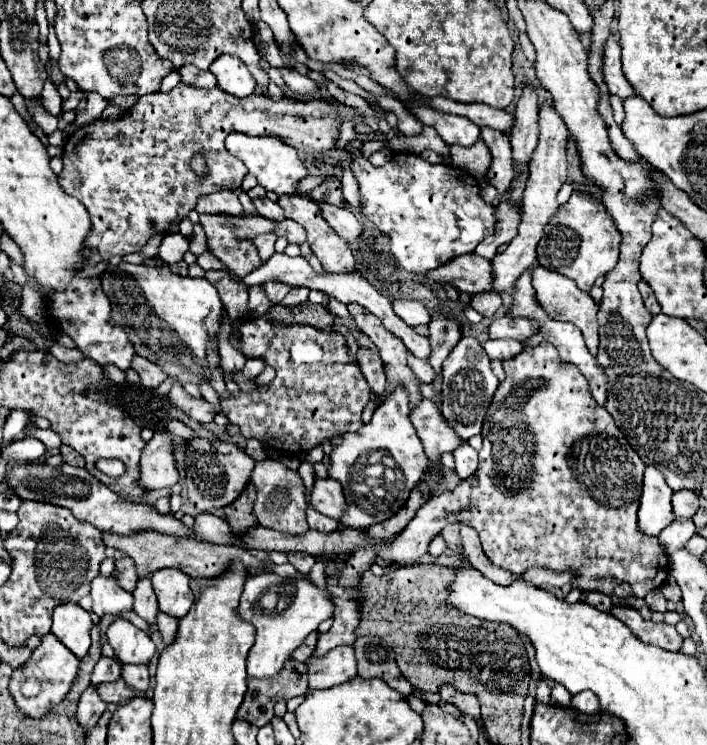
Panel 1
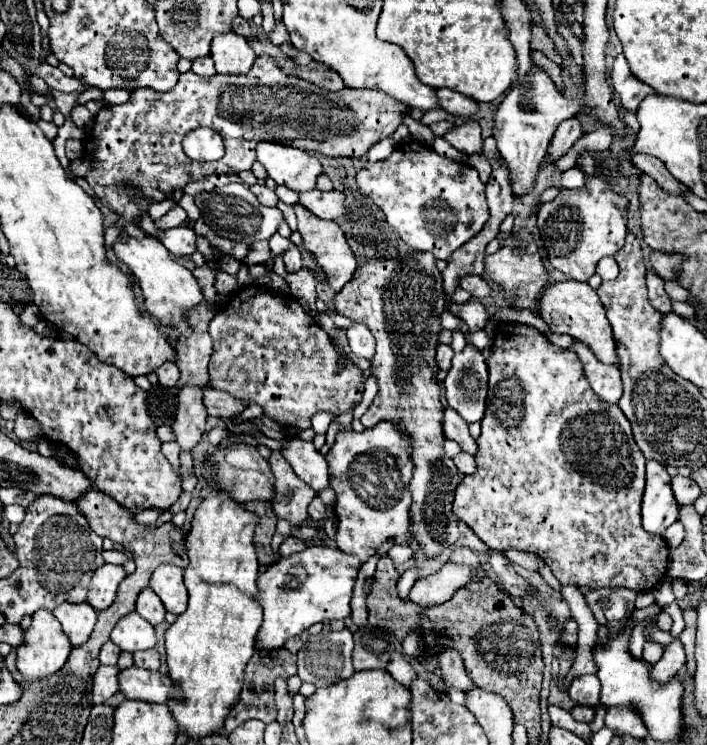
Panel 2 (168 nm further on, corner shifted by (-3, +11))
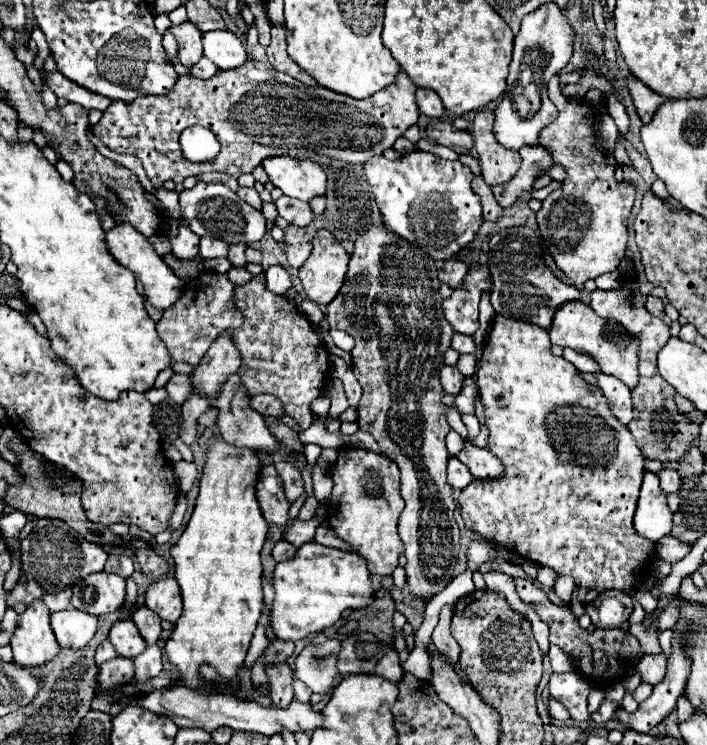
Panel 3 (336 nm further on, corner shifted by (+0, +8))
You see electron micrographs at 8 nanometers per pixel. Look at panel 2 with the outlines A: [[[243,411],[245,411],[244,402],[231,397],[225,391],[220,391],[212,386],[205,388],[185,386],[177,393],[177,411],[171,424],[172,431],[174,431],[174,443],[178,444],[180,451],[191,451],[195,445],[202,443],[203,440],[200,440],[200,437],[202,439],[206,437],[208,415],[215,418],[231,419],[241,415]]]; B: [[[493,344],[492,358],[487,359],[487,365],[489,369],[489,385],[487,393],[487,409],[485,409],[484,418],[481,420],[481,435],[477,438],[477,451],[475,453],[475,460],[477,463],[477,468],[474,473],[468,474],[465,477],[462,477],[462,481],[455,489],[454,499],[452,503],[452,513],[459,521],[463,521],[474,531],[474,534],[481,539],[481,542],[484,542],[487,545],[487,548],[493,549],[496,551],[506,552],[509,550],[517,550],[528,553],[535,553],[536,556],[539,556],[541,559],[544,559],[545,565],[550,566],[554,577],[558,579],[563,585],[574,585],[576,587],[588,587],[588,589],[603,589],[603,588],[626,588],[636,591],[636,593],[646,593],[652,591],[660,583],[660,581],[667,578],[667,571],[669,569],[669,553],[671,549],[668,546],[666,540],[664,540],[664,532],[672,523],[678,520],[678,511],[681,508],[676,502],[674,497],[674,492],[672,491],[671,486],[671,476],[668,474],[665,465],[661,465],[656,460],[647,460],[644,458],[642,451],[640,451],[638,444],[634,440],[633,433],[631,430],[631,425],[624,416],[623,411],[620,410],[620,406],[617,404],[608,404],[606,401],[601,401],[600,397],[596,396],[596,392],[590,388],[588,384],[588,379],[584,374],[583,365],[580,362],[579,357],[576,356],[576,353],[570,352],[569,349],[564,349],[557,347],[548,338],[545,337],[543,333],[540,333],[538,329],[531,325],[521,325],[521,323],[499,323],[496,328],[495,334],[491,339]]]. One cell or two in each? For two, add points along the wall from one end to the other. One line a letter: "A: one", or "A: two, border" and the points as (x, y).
A: two, border (203, 388), (202, 402), (207, 415)
B: two, border (646, 459), (644, 463), (644, 490), (640, 505), (641, 526), (648, 532), (662, 536)

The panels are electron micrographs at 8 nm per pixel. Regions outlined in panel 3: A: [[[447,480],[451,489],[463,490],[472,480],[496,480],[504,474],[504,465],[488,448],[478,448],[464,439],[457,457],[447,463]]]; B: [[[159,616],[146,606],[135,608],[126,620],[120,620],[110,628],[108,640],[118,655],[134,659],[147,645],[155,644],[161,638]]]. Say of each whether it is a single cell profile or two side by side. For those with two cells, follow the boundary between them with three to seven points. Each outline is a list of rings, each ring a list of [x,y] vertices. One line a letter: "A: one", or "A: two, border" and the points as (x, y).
A: two, border (455, 457), (467, 468), (474, 479)
B: two, border (130, 616), (140, 636), (147, 644)

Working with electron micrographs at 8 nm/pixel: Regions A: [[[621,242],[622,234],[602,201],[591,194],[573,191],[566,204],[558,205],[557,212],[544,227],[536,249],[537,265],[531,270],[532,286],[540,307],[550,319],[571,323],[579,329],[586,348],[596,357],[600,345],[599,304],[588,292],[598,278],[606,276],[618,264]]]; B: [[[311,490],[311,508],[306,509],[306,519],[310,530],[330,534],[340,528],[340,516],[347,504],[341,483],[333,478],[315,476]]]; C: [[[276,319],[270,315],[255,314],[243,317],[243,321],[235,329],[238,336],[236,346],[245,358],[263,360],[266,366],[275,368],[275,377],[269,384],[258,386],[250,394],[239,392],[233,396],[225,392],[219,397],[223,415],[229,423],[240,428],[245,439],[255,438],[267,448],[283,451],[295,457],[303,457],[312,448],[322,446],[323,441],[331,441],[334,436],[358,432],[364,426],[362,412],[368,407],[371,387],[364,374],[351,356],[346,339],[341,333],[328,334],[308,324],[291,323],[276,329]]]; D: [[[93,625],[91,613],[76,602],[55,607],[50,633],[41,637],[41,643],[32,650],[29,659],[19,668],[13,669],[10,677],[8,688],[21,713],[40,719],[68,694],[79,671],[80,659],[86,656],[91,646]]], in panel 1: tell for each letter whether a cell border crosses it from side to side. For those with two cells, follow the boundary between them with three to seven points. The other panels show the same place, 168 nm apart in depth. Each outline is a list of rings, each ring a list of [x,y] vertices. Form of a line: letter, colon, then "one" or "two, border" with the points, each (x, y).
A: two, border (537, 265), (539, 264), (549, 270), (565, 275), (577, 287), (587, 292)
B: two, border (311, 507), (324, 513), (337, 520)
C: one
D: two, border (50, 633), (65, 645), (80, 658)

